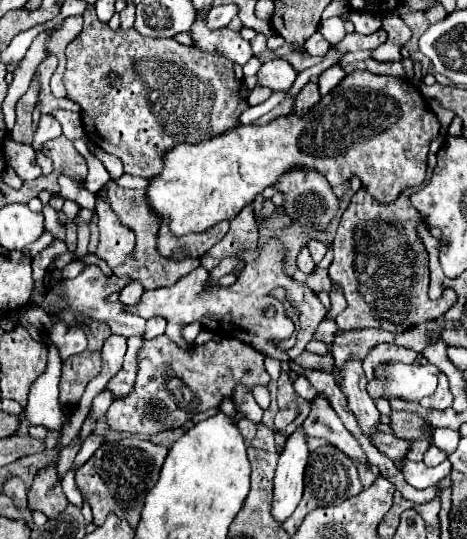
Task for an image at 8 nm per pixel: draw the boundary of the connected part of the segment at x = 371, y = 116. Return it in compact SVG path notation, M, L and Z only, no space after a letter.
M354 70L350 74L344 76L344 80L332 90L328 92L326 96L322 96L322 100L312 106L304 116L296 116L296 114L288 114L288 116L280 116L264 126L258 126L258 124L246 124L246 126L236 126L216 138L210 138L210 140L204 140L204 142L198 142L198 144L190 144L190 142L184 142L184 144L176 144L166 156L164 156L164 170L152 178L150 186L146 188L148 190L148 204L152 206L152 210L156 210L156 214L162 216L162 222L168 222L170 224L170 230L176 234L176 236L182 236L182 234L192 234L192 232L204 232L208 228L212 228L214 224L218 224L220 220L232 220L240 214L240 210L248 204L254 202L254 198L268 186L274 186L282 174L290 172L292 168L302 168L302 170L318 170L328 182L330 186L340 186L344 182L350 182L352 178L360 178L362 186L368 190L368 194L378 200L380 204L390 204L394 202L406 188L414 188L414 186L420 186L424 182L424 176L426 176L426 156L428 156L428 146L430 142L438 136L440 132L440 124L438 124L438 118L436 114L430 110L426 98L422 98L420 90L410 82L410 80L404 80L404 78L396 78L396 76L378 76L378 74L372 74L368 70Z

